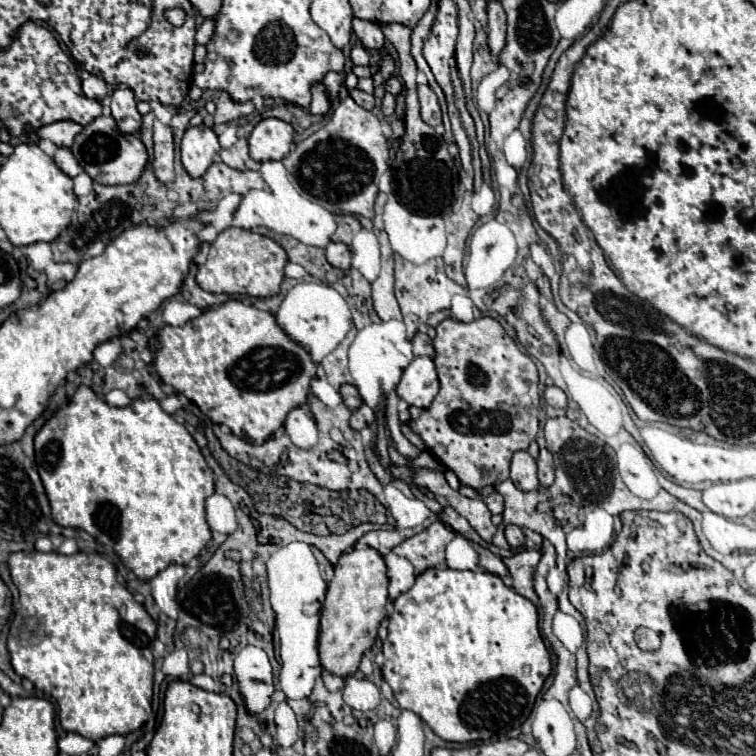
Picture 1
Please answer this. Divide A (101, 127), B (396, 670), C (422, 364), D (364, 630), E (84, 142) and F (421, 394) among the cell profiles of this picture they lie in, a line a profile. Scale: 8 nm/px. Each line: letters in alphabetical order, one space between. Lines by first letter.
A E
B
C F
D

